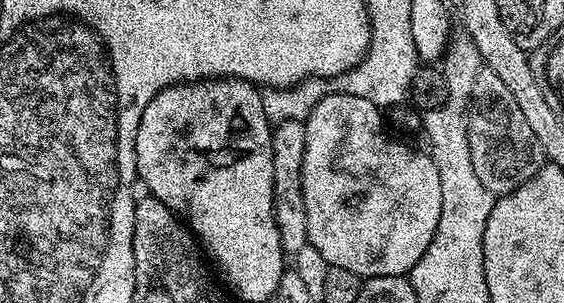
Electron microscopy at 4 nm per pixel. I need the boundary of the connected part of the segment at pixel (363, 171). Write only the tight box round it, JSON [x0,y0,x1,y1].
[301,92,444,278]

